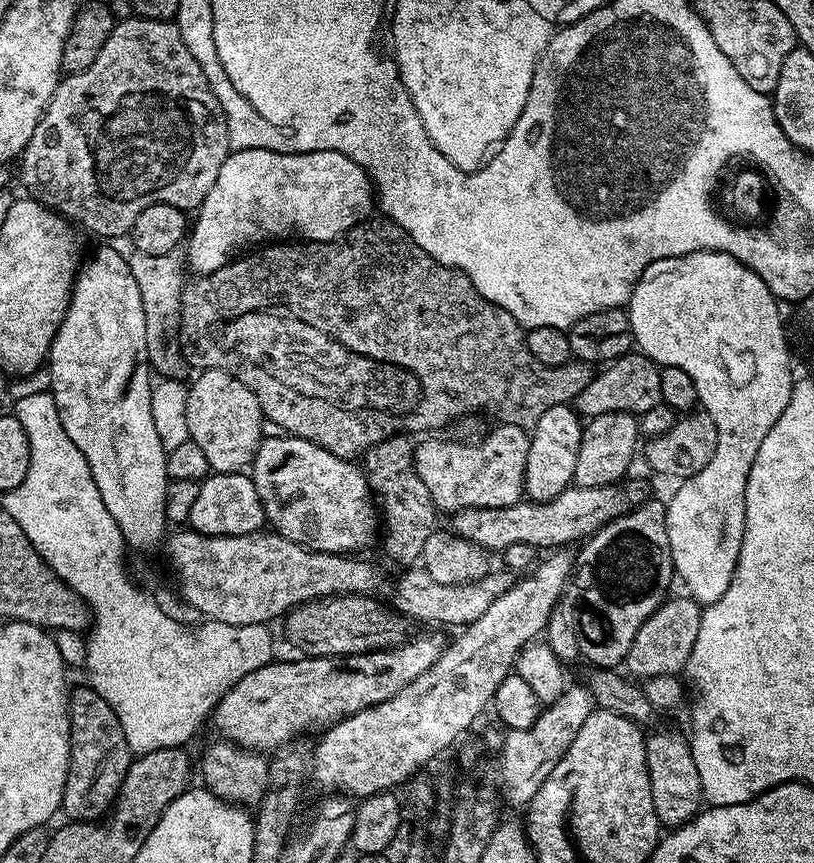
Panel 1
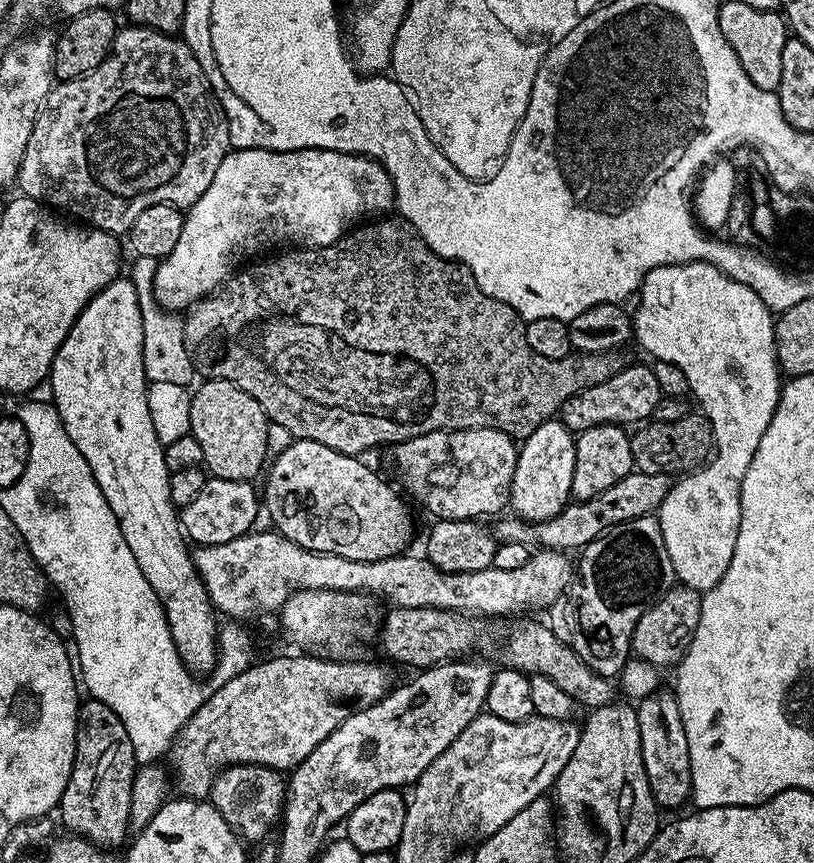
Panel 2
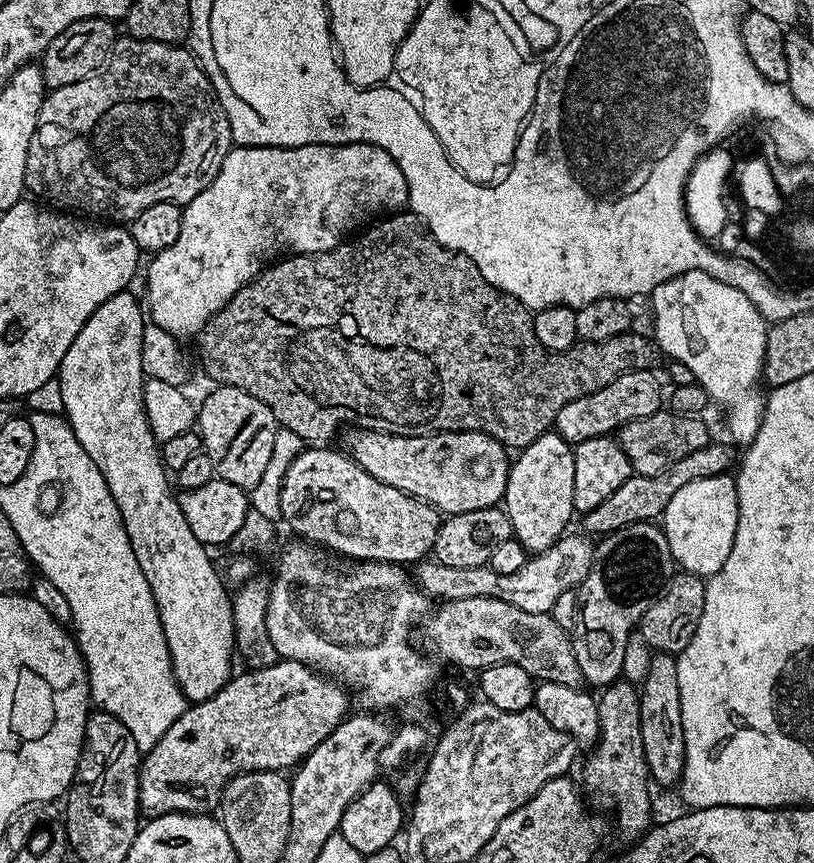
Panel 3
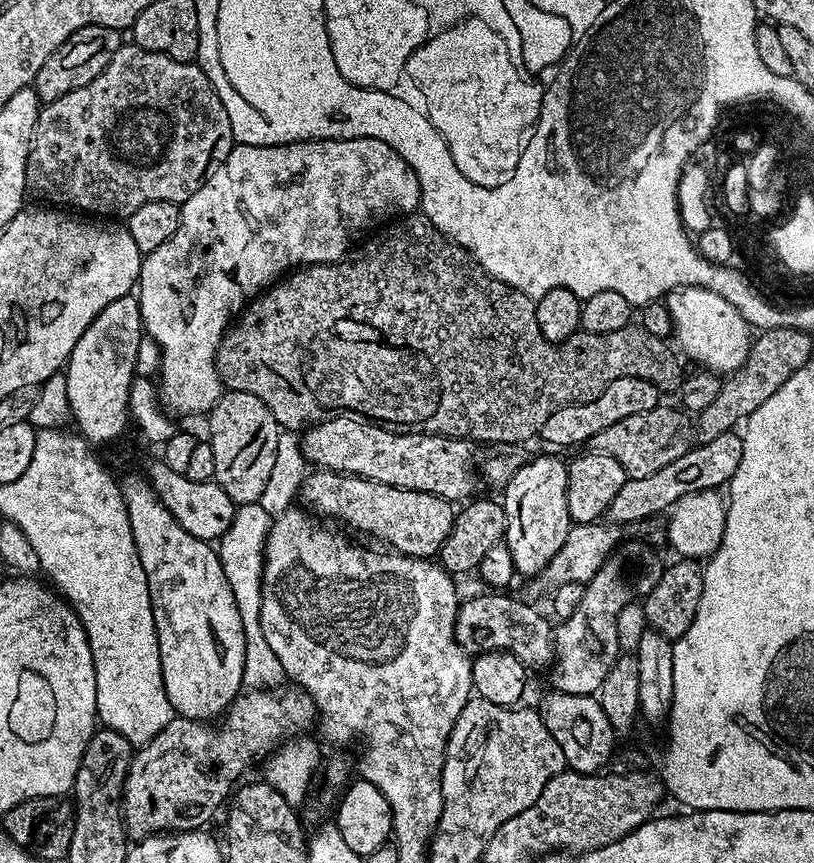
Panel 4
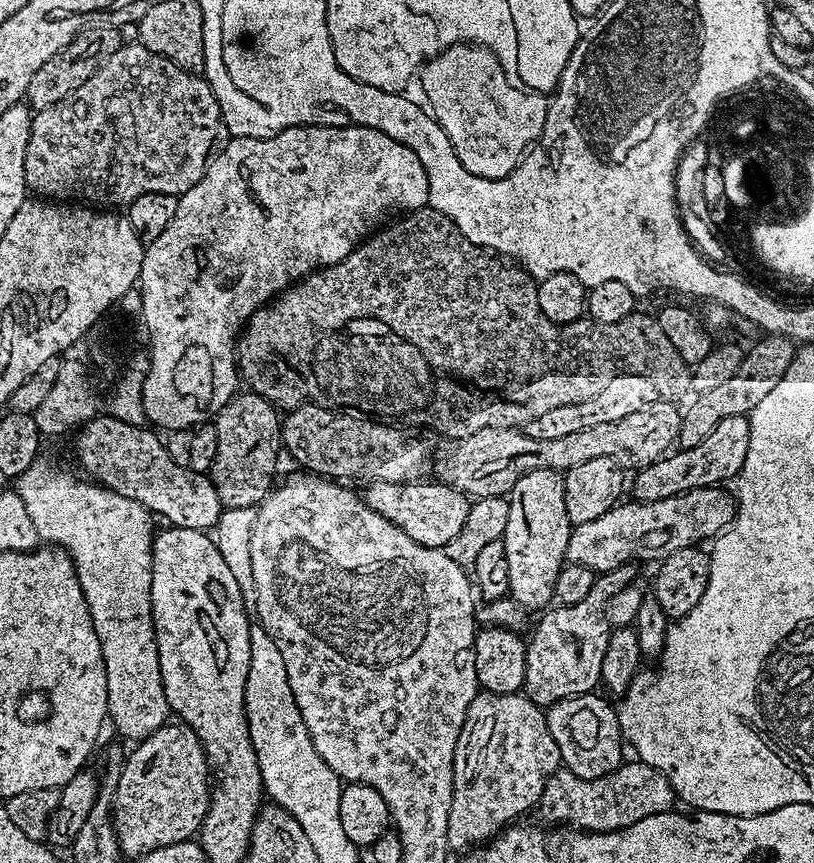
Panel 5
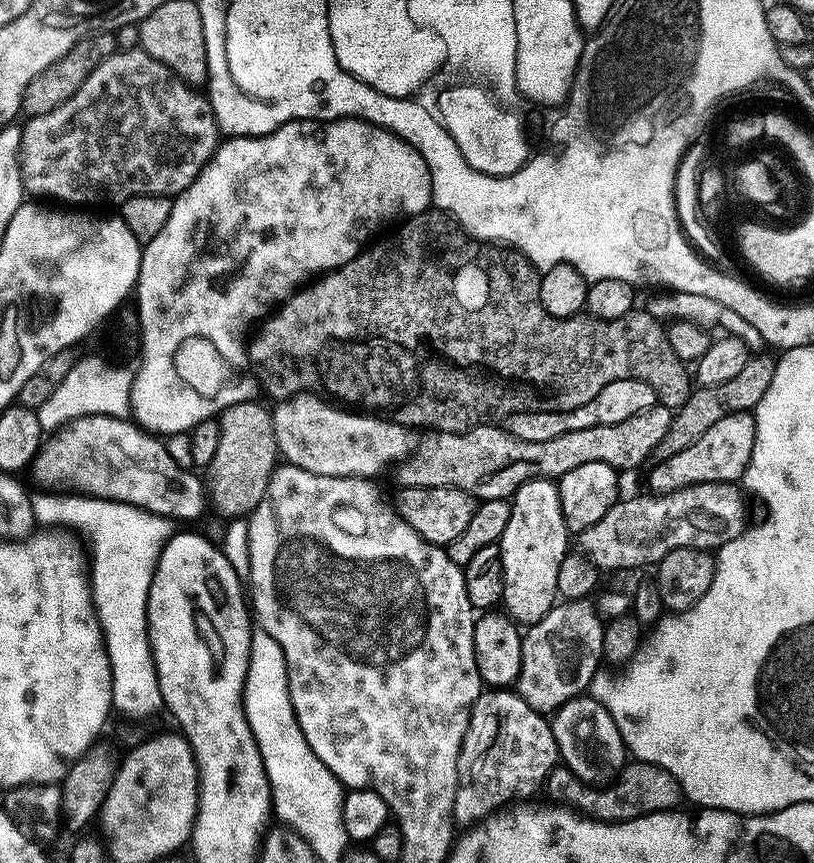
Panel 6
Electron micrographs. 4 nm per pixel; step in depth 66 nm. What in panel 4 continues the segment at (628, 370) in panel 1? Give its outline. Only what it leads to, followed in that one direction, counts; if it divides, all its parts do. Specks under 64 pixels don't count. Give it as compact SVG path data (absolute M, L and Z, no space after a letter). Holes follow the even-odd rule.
M627 376L618 378L618 382L610 382L598 398L581 404L562 406L562 410L554 410L546 422L542 422L542 430L539 434L541 441L553 444L556 448L570 448L574 444L584 445L592 441L594 434L606 430L606 426L614 426L614 422L622 422L622 418L630 418L630 414L642 414L646 410L654 410L661 403L662 393L659 388L642 378Z

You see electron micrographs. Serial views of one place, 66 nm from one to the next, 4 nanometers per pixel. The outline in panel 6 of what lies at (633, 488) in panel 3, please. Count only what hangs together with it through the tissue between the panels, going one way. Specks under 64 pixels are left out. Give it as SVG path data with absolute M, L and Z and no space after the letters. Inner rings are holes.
M735 412L722 422L714 422L698 442L690 442L686 450L670 458L659 461L656 469L648 476L648 484L653 493L663 494L685 488L691 484L715 484L736 482L743 477L752 457L756 442L756 417L752 412Z

